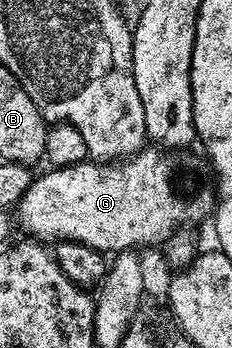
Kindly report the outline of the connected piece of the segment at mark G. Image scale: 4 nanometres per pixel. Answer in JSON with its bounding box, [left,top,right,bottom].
[16,148,216,252]

